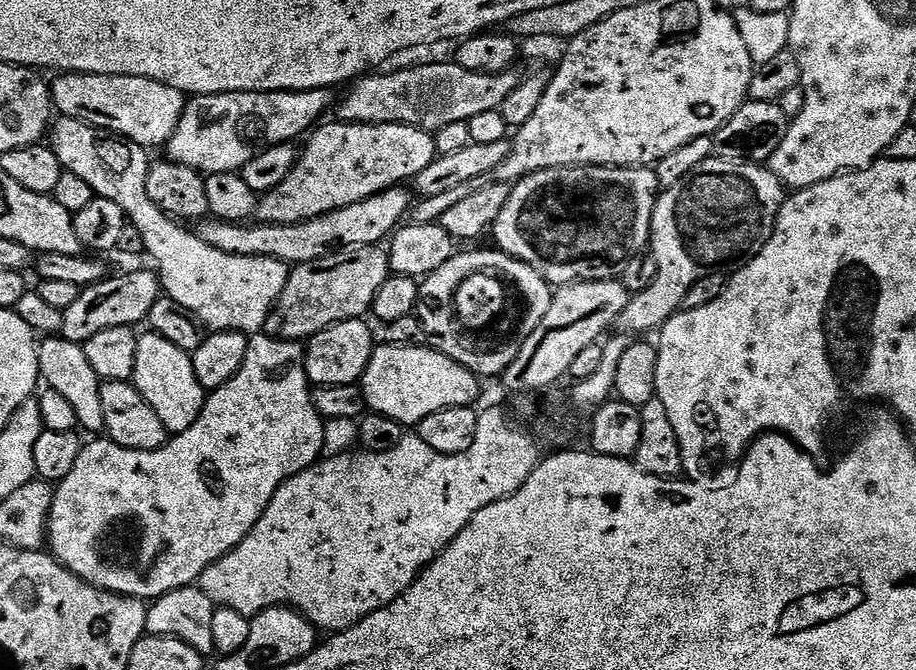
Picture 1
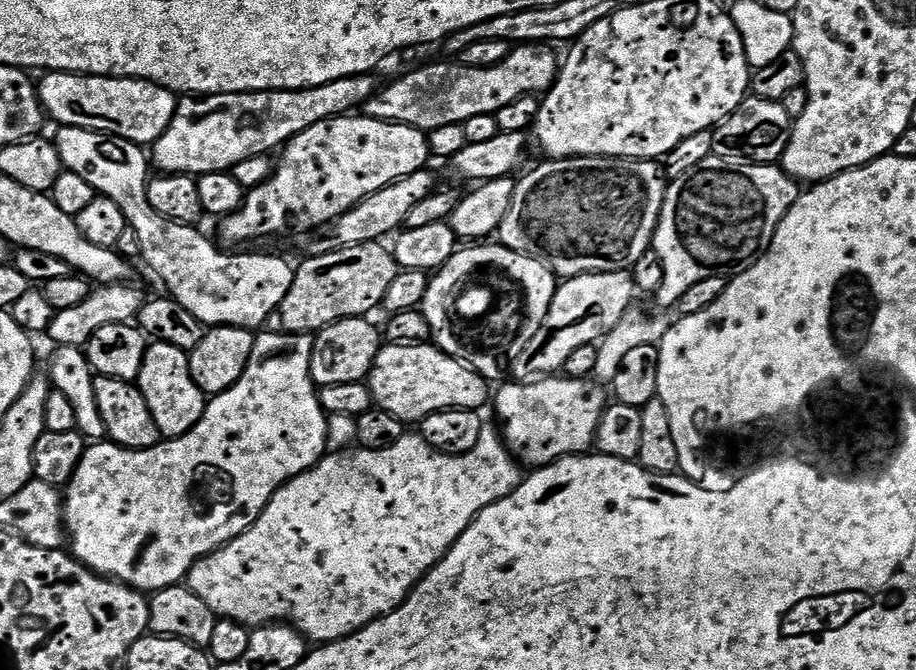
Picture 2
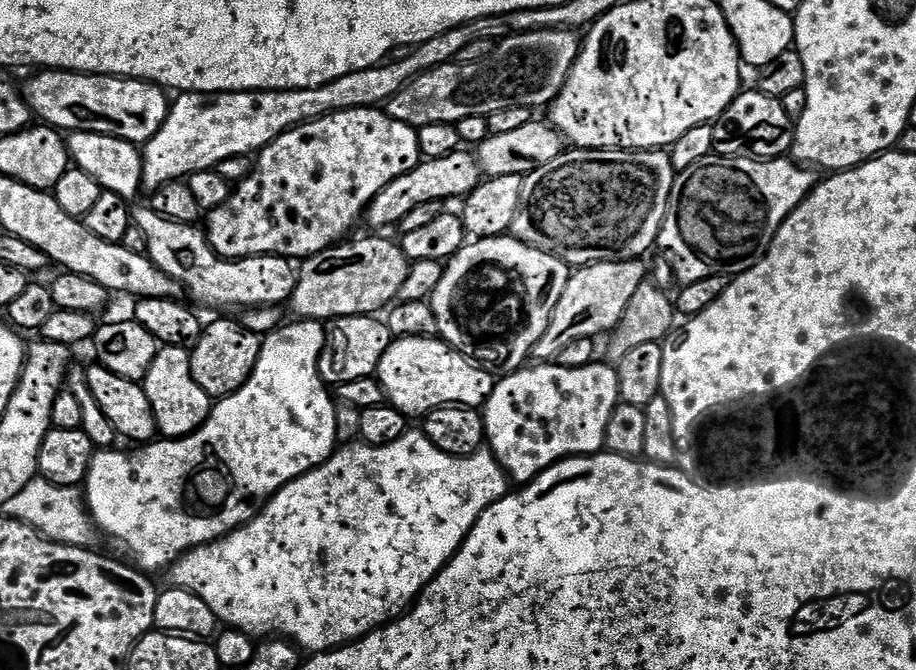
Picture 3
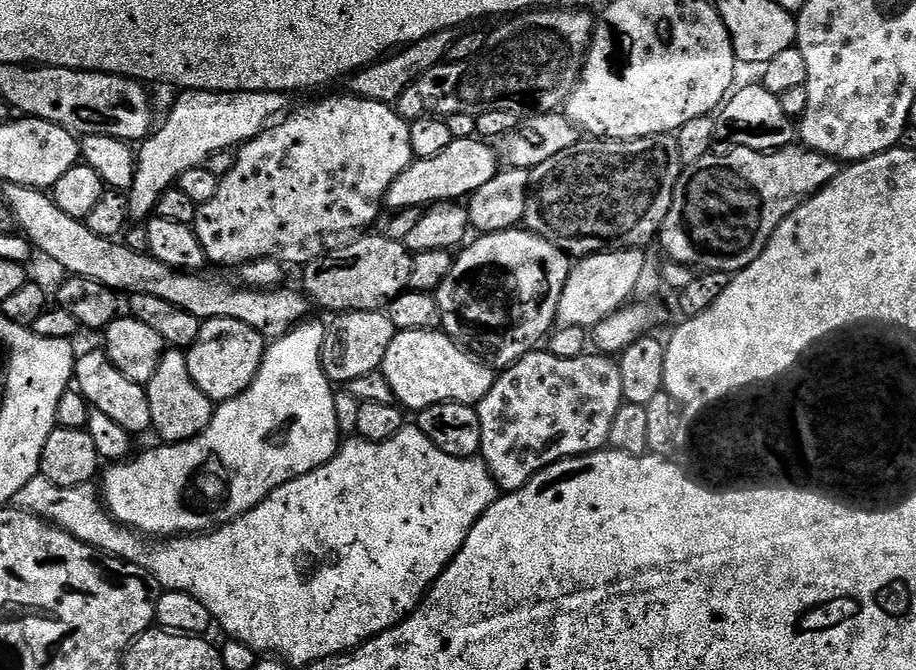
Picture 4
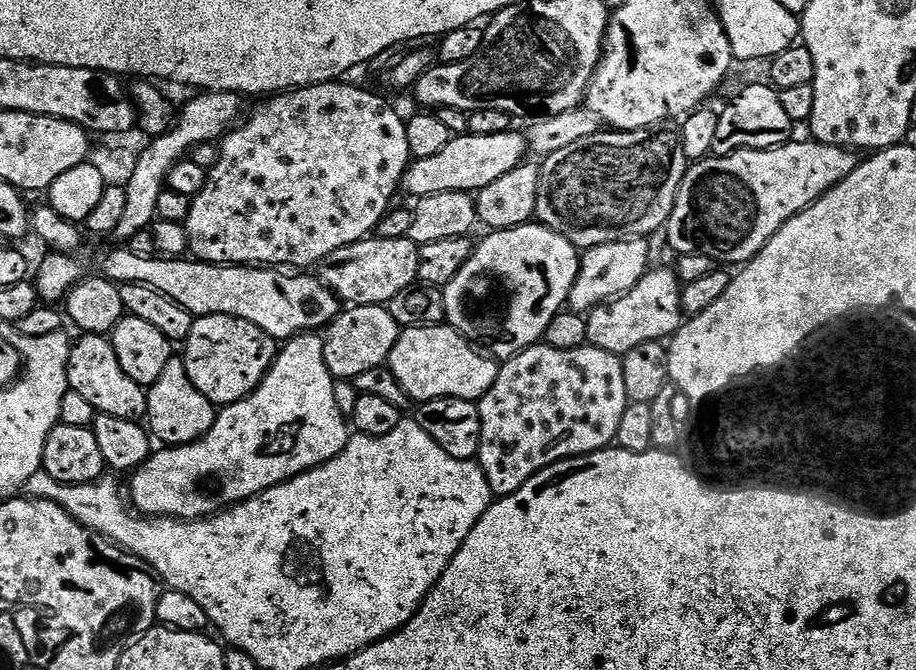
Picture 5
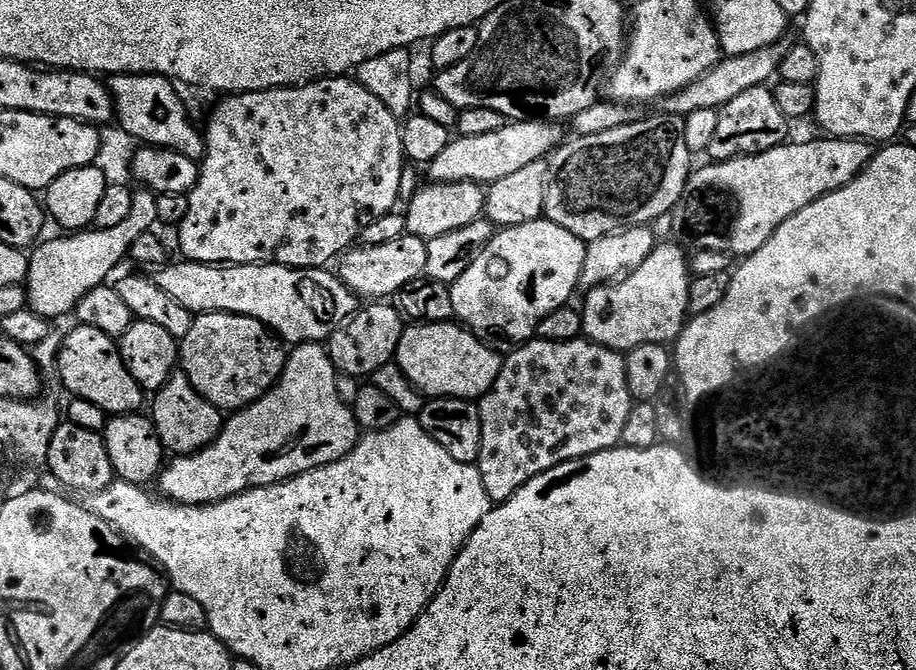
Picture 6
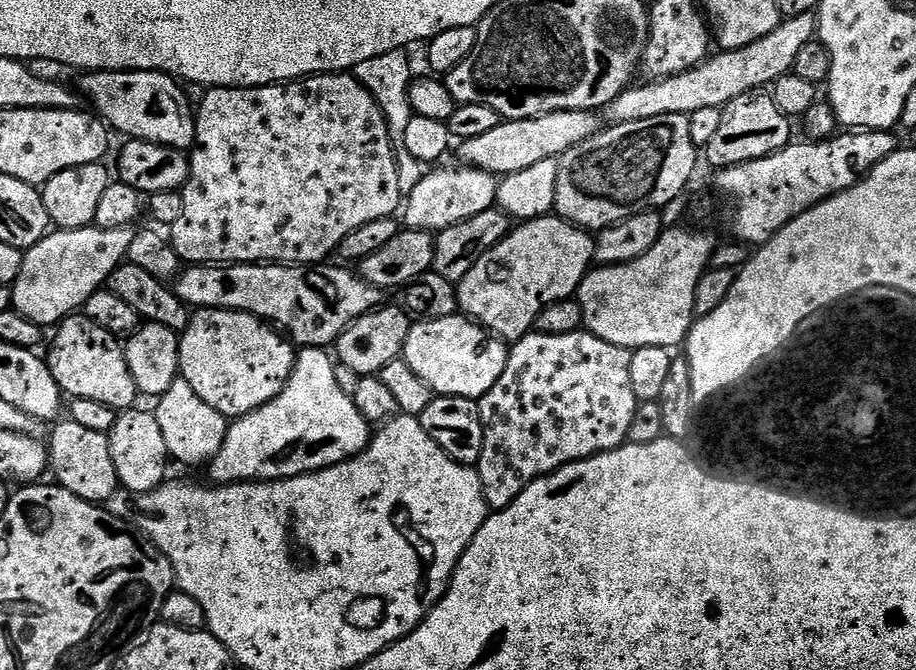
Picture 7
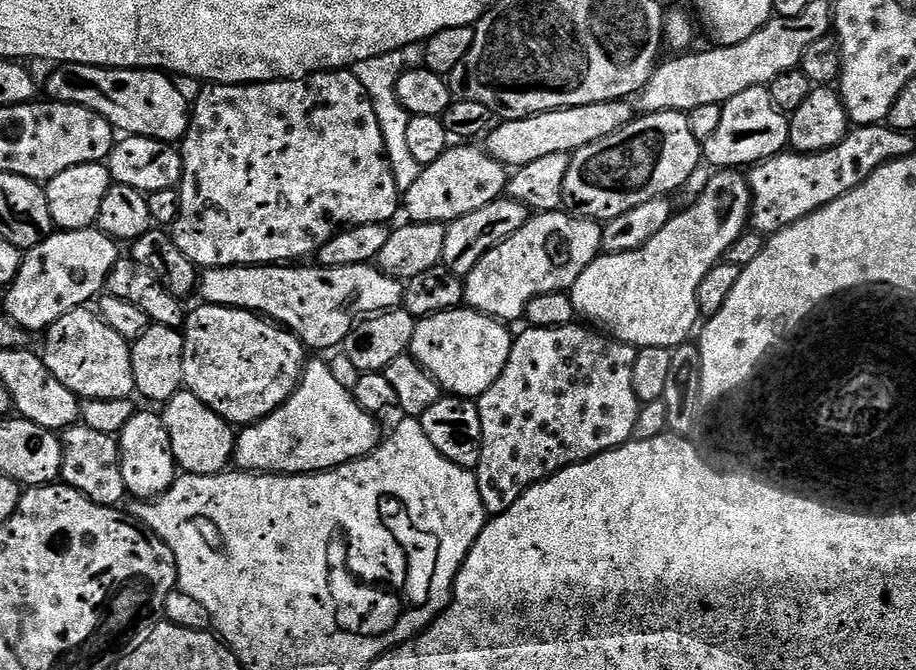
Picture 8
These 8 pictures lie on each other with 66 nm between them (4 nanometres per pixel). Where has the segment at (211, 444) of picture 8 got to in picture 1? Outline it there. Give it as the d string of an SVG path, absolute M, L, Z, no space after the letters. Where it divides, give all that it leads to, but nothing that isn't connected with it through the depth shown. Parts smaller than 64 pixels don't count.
M145 331L145 336L138 339L138 354L134 358L134 374L131 383L154 406L154 414L162 418L162 426L170 434L185 432L200 416L204 409L206 389L198 382L198 374L194 374L192 357L183 352L174 342L166 342L157 332Z

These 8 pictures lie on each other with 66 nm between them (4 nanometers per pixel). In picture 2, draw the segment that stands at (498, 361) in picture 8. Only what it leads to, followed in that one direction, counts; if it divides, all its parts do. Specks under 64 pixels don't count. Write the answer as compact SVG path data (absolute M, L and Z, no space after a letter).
M435 343L427 344L389 344L381 347L378 358L374 362L372 371L366 381L372 389L375 407L384 408L394 418L403 420L405 425L412 426L425 420L430 414L450 410L451 408L483 409L483 404L490 400L490 384L482 374L472 369L472 365L437 348Z

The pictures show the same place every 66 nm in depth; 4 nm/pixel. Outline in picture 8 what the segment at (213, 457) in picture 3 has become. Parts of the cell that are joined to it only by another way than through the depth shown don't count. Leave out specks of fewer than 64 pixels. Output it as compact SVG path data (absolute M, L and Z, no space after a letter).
M309 359L292 397L278 406L278 410L256 424L247 425L237 435L234 464L237 469L261 474L302 476L313 472L329 472L331 468L340 468L351 460L361 460L363 456L370 455L375 448L380 447L382 435L380 436L376 420L373 413L358 406L349 388L335 380L331 367L325 361L323 364L320 360Z

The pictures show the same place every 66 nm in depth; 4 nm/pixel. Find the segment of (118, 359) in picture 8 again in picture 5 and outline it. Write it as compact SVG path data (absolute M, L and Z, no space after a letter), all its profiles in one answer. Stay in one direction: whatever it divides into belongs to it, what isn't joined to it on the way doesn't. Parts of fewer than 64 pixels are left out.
M87 334L79 339L73 343L68 363L69 389L82 394L82 398L86 398L86 402L90 402L90 406L94 406L101 416L143 421L148 414L148 393L122 370L122 366L118 366L118 354L114 354L111 339Z

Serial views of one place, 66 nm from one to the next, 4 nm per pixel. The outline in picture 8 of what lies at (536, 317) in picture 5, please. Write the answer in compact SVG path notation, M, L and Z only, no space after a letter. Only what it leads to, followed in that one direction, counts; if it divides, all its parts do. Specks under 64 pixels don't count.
M567 211L541 212L533 215L506 242L494 246L485 256L470 270L468 276L463 277L464 304L473 308L475 312L481 312L487 316L493 316L495 320L509 322L508 320L524 320L524 312L532 300L551 292L568 292L574 286L578 274L590 266L597 256L601 255L600 243L604 234L603 227L595 220L581 218L579 215L567 216Z

